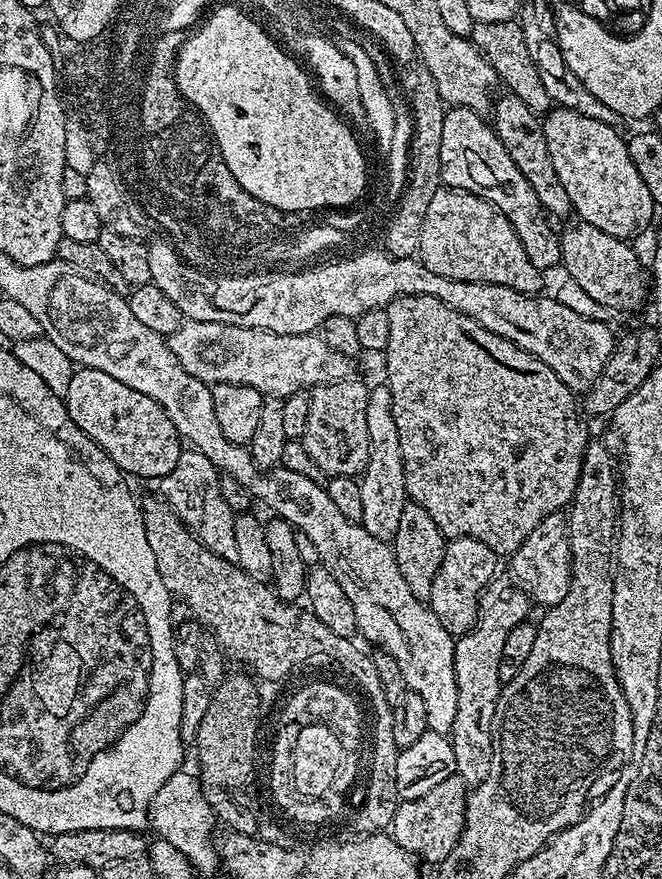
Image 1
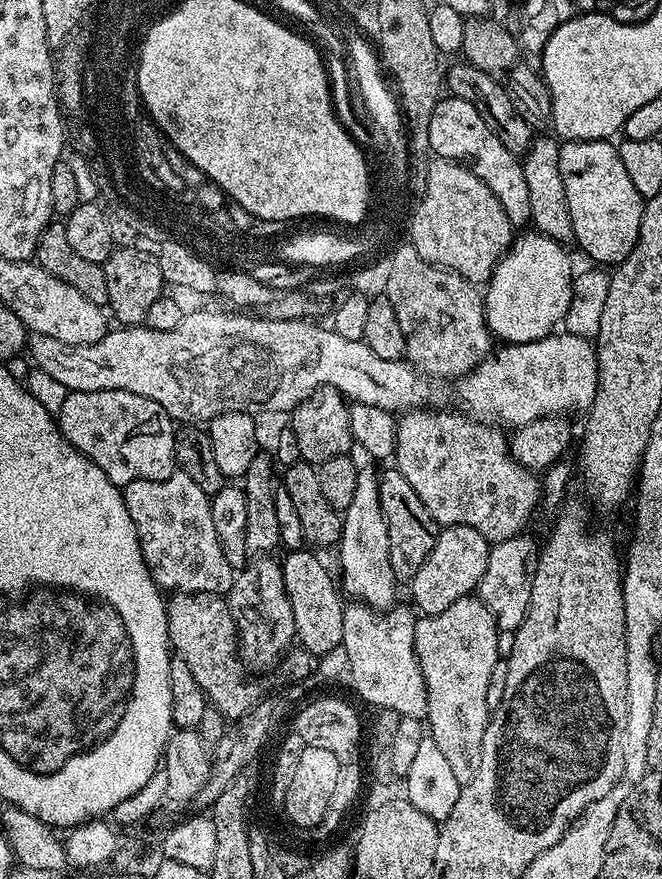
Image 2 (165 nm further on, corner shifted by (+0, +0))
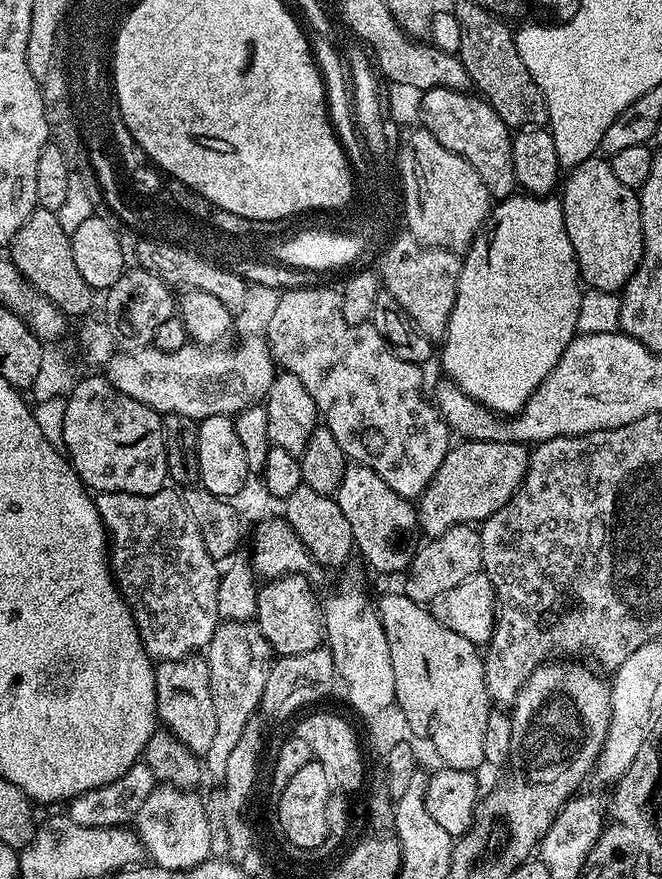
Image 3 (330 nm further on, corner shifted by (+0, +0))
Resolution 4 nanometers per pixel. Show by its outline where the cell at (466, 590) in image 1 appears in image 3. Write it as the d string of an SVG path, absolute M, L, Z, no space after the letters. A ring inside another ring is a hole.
M455 524L446 530L446 534L433 536L416 549L416 557L403 577L402 591L414 602L428 606L454 590L454 586L459 586L464 579L470 578L470 574L481 571L481 568L482 542L479 531L470 524Z

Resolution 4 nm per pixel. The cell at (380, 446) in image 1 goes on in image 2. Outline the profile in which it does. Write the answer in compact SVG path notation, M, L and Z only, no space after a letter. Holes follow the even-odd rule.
M360 468L358 487L354 489L354 499L342 513L344 525L338 551L340 551L340 576L345 593L352 595L353 601L367 604L377 610L393 607L398 581L394 578L394 570L390 570L390 534L386 530L386 518L382 510L382 502L378 498L380 477L377 469Z

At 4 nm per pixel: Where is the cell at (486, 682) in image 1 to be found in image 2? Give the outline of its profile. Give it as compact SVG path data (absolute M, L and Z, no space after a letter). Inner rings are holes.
M475 595L463 596L454 602L454 606L442 610L437 616L421 615L414 630L414 650L422 670L422 678L426 682L426 698L428 714L426 728L430 738L442 750L446 763L454 778L463 786L469 784L478 774L478 766L482 766L482 738L486 734L489 708L486 704L486 686L489 685L490 672L501 659L500 636L496 620L490 610Z

